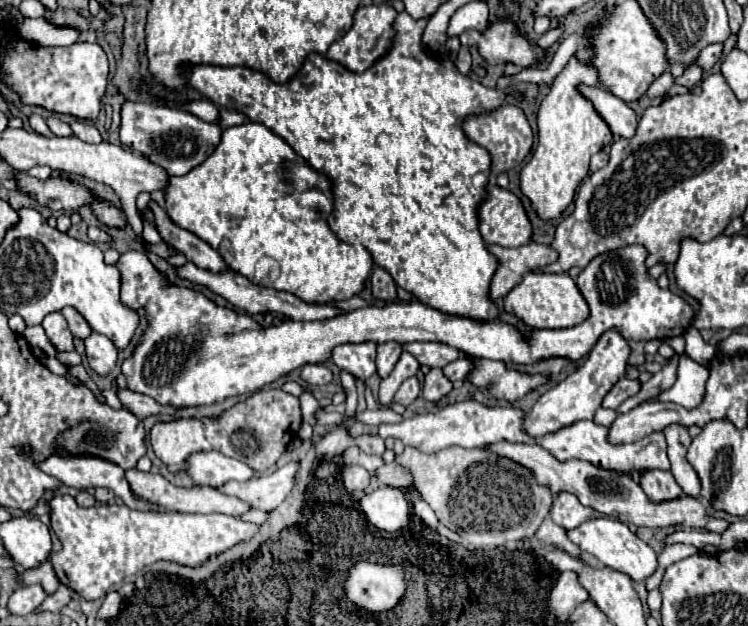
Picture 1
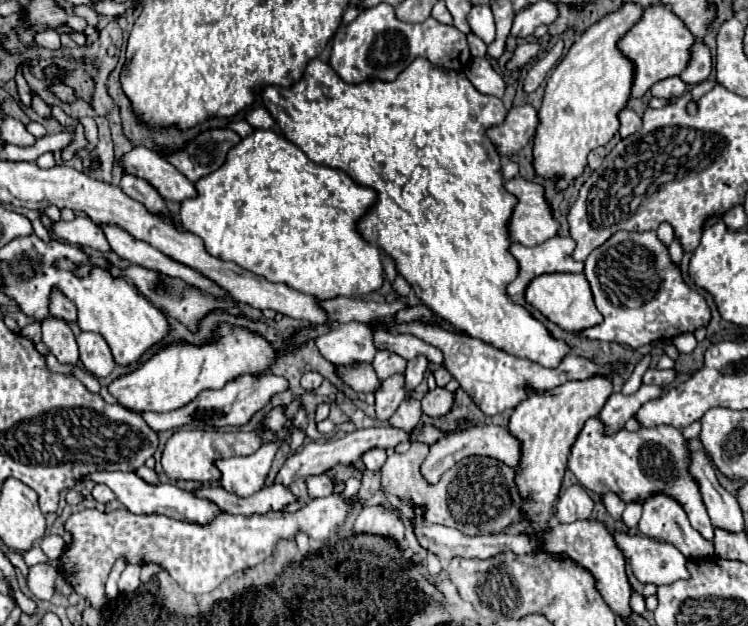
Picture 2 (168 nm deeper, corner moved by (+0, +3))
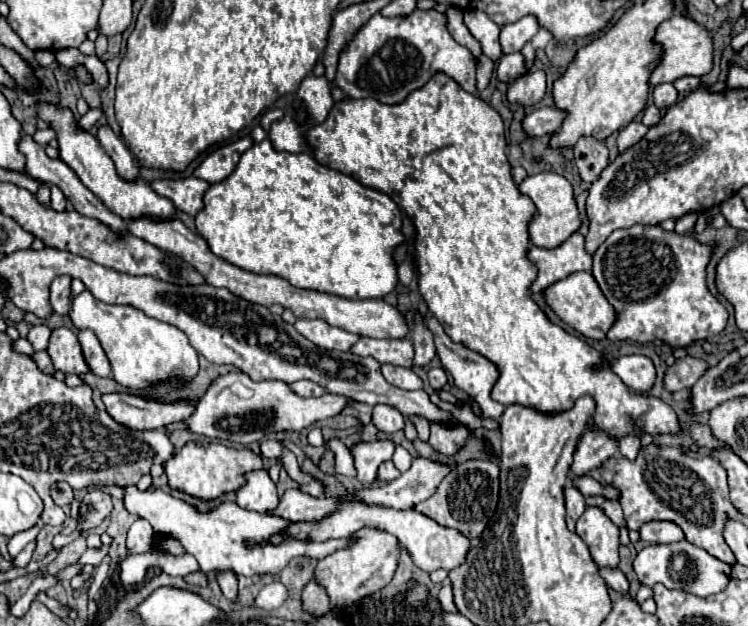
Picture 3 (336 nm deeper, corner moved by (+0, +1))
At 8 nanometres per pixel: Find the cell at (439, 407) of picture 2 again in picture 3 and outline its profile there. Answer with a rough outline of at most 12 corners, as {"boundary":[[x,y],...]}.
{"boundary":[[430,424],[430,446],[456,454],[468,438],[464,426]]}

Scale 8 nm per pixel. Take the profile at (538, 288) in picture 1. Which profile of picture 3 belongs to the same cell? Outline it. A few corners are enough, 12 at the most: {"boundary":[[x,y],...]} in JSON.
{"boundary":[[592,272],[546,288],[576,332],[604,340],[616,312]]}

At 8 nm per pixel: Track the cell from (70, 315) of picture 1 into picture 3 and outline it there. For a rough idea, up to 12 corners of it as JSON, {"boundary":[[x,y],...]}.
{"boundary":[[70,276],[50,284],[50,304],[56,314],[70,312]]}

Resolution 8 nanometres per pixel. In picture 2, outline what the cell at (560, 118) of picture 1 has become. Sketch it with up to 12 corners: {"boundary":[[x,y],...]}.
{"boundary":[[642,8],[592,24],[548,80],[536,176],[566,190],[618,132]]}

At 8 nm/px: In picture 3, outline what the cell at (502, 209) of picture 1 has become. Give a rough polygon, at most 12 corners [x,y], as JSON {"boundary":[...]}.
{"boundary":[[556,172],[518,188],[538,208],[534,246],[556,248],[582,226],[574,188]]}

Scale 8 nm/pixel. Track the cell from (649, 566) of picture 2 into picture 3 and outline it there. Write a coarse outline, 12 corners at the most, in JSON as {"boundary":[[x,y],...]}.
{"boundary":[[686,540],[638,552],[640,584],[712,596],[730,566]]}

